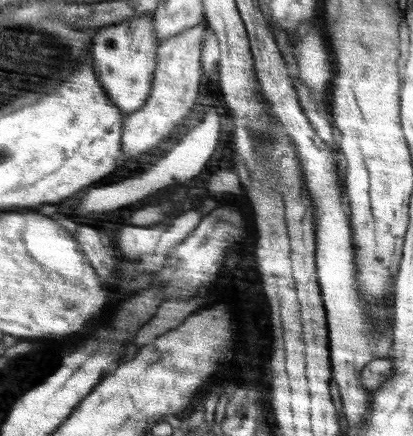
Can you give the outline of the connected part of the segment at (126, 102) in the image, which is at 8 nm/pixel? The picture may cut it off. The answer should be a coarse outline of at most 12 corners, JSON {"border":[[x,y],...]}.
{"border":[[152,15],[100,28],[93,72],[121,112],[150,94]]}

